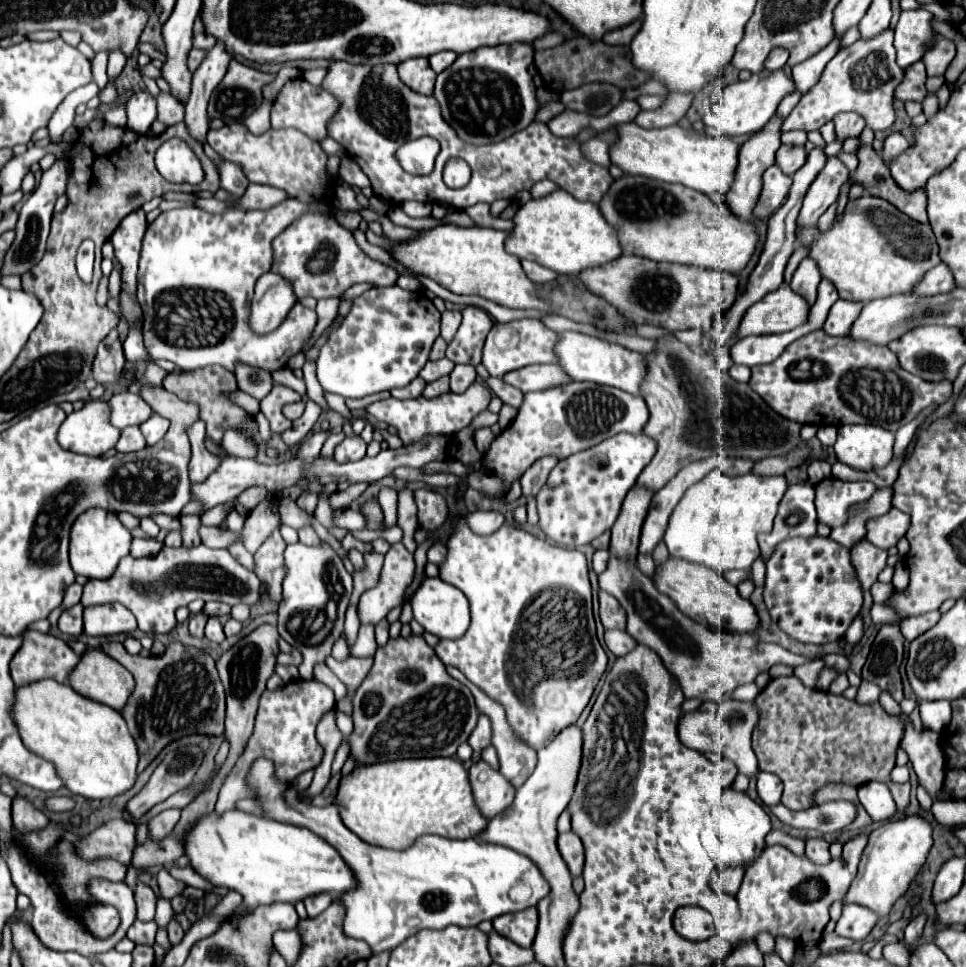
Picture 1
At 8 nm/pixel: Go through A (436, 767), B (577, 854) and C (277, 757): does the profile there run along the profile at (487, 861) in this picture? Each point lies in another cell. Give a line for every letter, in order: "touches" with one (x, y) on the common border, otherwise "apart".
A: touches (389, 848)
B: apart
C: touches (274, 772)

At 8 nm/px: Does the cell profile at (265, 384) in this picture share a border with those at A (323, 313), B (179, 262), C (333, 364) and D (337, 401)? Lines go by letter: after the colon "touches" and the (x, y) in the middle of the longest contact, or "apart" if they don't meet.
A: apart
B: touches (261, 367)
C: apart
D: apart

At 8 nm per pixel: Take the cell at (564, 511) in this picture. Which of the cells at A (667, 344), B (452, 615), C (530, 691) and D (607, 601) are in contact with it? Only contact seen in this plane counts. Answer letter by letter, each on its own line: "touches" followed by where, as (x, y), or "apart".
A: touches (652, 457)
B: apart
C: touches (568, 547)
D: apart

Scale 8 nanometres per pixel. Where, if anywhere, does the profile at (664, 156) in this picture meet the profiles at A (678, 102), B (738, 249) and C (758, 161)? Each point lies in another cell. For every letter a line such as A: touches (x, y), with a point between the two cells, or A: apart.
A: touches (653, 127)
B: touches (642, 175)
C: touches (735, 168)

